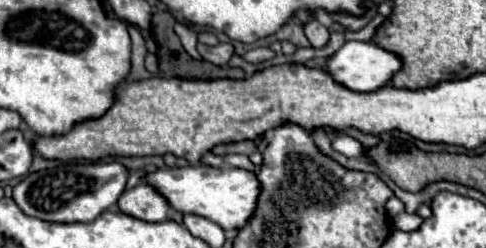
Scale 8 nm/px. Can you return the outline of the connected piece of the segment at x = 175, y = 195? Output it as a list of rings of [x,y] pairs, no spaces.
[[[187,166],[187,168],[157,170],[155,174],[147,174],[145,182],[153,184],[175,210],[183,214],[197,214],[209,218],[215,224],[219,224],[223,230],[231,230],[231,228],[241,230],[257,210],[257,200],[261,194],[261,182],[257,180],[255,172],[231,168],[231,166],[223,166],[223,168]]]

